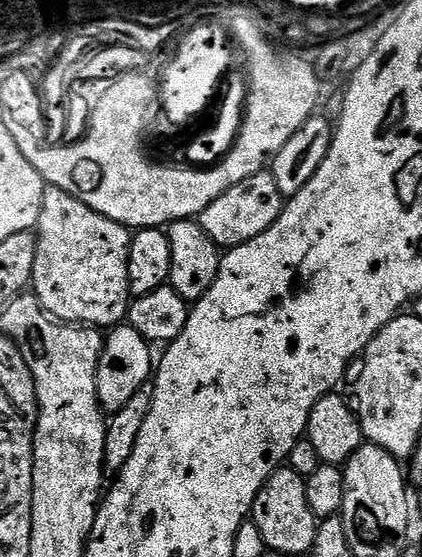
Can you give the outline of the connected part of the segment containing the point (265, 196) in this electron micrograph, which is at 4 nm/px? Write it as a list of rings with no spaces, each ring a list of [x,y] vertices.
[[[272,172],[253,173],[247,179],[235,183],[221,196],[211,202],[201,212],[199,218],[203,231],[211,235],[211,239],[219,247],[242,245],[267,231],[279,219],[283,208],[283,198],[279,185]]]

